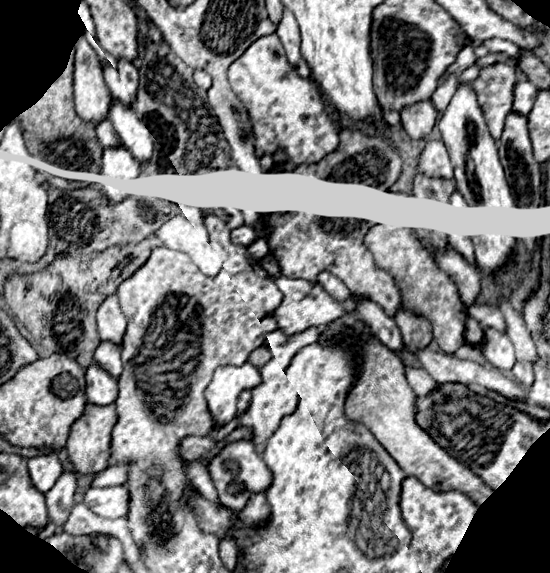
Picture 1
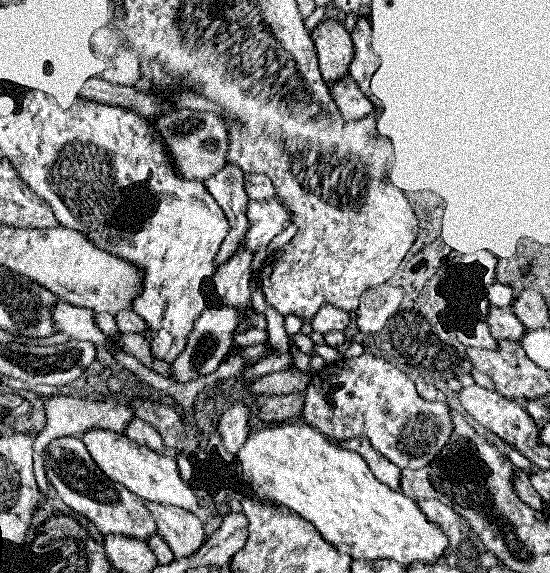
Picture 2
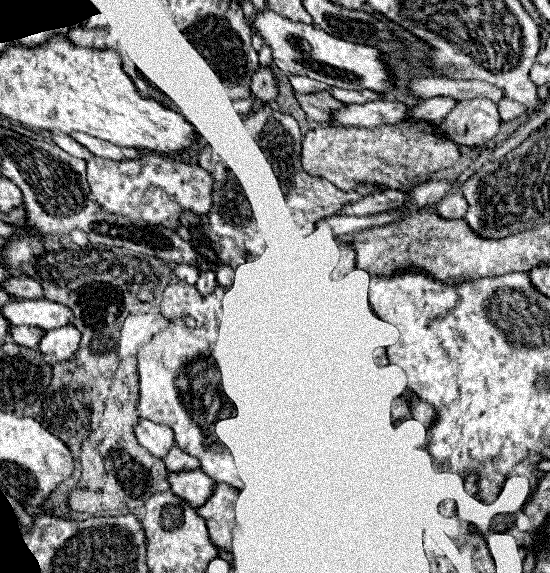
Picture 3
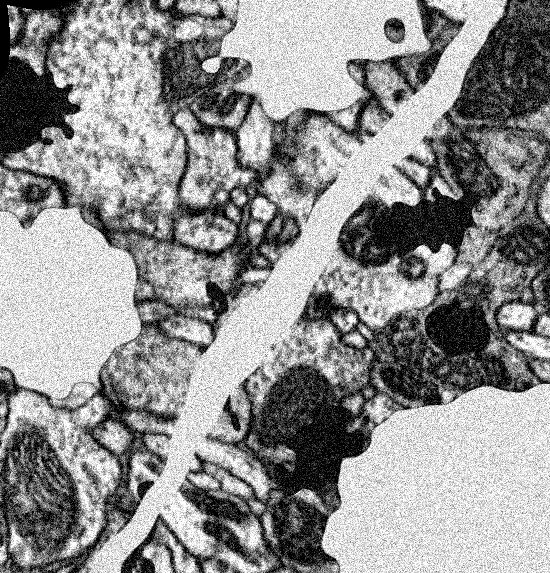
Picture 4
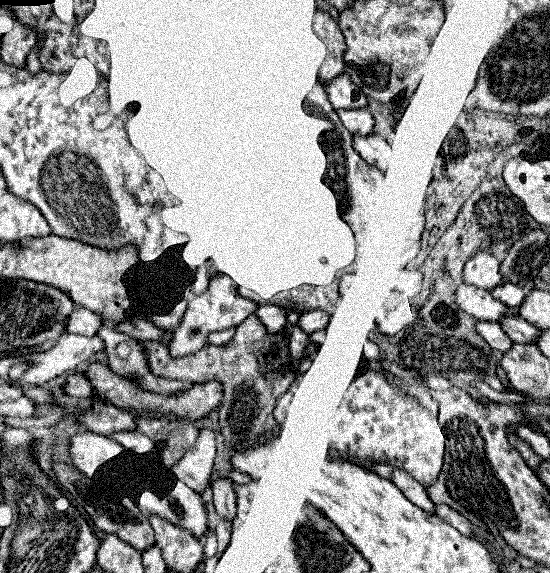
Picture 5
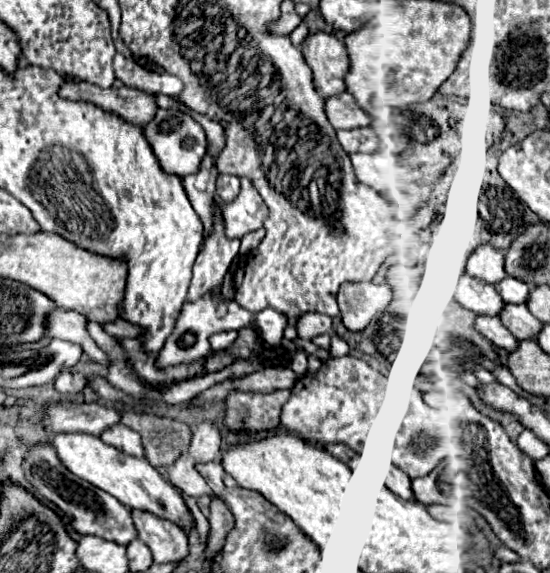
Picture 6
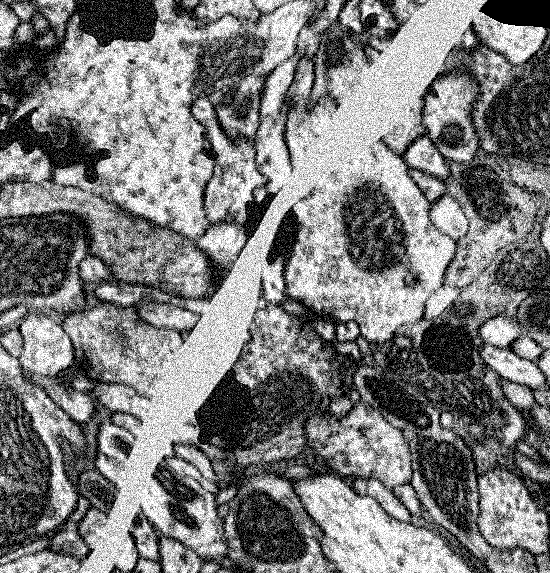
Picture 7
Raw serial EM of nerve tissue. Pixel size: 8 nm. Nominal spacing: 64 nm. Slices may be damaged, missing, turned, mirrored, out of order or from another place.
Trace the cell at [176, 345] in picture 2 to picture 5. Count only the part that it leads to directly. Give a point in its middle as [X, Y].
[137, 196]

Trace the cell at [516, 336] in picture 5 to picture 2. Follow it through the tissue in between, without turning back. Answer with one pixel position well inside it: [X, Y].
[503, 325]

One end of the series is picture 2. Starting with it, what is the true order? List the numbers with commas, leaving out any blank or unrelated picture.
2, 6, 5, 1, 3, 7, 4

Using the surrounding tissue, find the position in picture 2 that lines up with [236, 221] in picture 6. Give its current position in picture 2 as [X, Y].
[263, 220]

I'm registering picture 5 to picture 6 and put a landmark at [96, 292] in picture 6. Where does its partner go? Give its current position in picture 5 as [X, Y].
[103, 291]

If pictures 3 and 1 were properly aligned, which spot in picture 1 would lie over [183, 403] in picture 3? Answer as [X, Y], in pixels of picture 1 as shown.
[151, 314]

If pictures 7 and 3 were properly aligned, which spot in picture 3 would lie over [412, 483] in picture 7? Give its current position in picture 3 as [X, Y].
[81, 168]

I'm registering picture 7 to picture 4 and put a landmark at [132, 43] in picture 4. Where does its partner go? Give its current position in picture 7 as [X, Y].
[161, 25]

